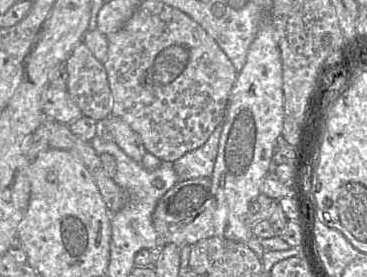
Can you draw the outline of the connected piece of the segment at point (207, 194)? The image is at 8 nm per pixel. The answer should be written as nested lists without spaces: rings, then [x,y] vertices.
[[[211,177],[179,181],[159,199],[152,216],[153,227],[164,244],[192,246],[200,240],[215,236],[216,208]]]

